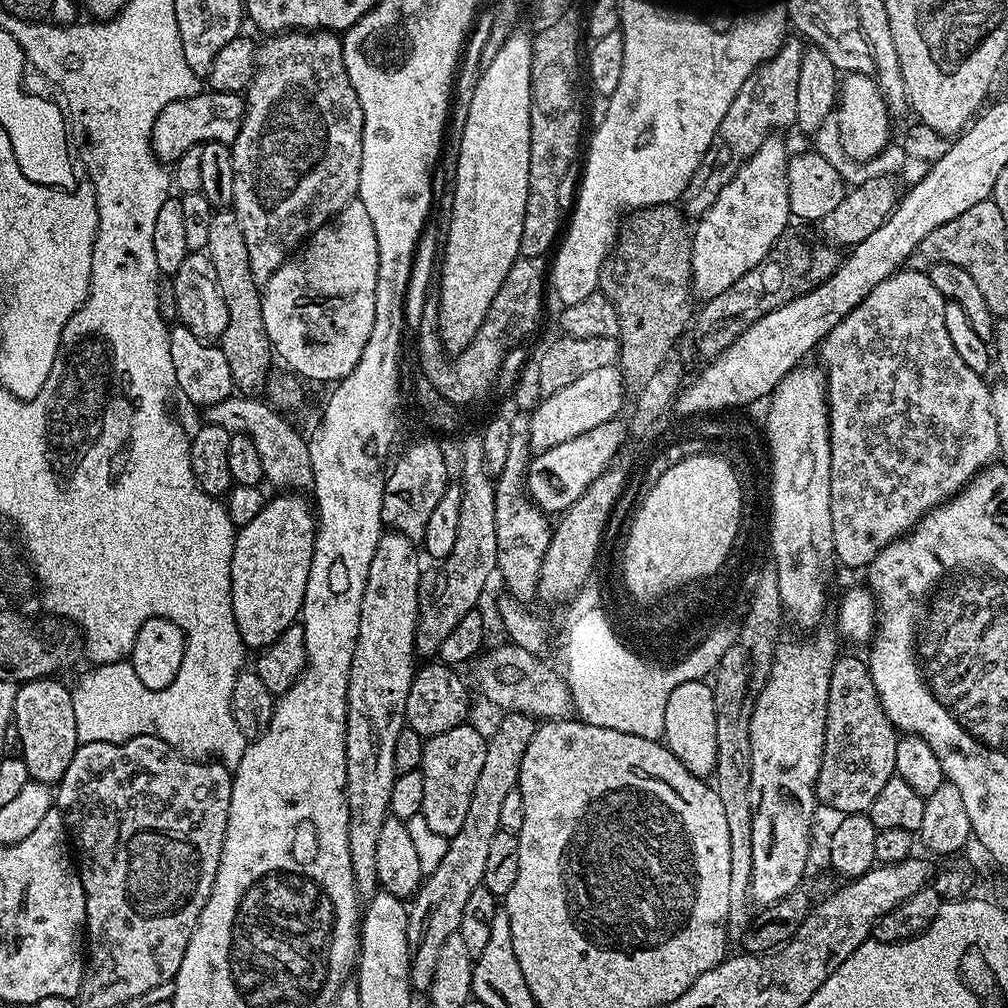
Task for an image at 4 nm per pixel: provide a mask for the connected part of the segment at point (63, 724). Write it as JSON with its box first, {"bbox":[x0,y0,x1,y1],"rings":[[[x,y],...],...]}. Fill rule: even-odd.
{"bbox":[12,678,80,785],"rings":[[[60,678],[24,681],[16,689],[16,697],[12,703],[12,722],[18,726],[18,735],[21,738],[21,748],[18,755],[26,762],[29,777],[40,784],[59,785],[60,779],[66,774],[66,766],[70,766],[70,758],[74,758],[80,744],[77,723],[74,720],[72,688],[69,685],[64,685]]]}

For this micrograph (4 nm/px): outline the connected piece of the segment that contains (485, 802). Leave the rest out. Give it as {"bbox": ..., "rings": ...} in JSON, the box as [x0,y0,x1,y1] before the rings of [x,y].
{"bbox":[406,711,538,993],"rings":[[[509,711],[500,720],[500,725],[487,737],[486,762],[482,762],[482,774],[478,774],[478,786],[470,798],[470,810],[466,810],[466,822],[462,830],[448,841],[448,849],[438,862],[438,870],[427,873],[426,879],[411,897],[408,904],[406,942],[410,954],[410,982],[417,993],[427,993],[434,978],[434,965],[438,962],[438,950],[442,950],[446,938],[459,932],[462,909],[475,888],[481,887],[486,874],[486,857],[494,834],[501,831],[499,812],[506,794],[517,791],[522,770],[522,754],[530,746],[538,727],[537,721],[523,712]]]}

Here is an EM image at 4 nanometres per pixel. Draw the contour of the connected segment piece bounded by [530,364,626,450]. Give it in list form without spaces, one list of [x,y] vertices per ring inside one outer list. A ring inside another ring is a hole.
[[[607,364],[598,370],[590,370],[590,374],[582,374],[582,378],[570,382],[570,386],[562,386],[562,390],[543,397],[539,406],[532,411],[530,438],[533,449],[553,448],[570,438],[578,438],[578,434],[586,434],[586,430],[594,430],[594,426],[602,426],[602,422],[617,419],[621,415],[620,407],[624,404],[624,398],[626,398],[626,391],[619,367]]]

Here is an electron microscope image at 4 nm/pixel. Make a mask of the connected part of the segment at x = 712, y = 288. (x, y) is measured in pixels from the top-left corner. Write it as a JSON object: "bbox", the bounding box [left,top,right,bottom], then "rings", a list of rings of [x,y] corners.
{"bbox":[691,138,792,301],"rings":[[[770,138],[758,146],[758,150],[738,170],[726,186],[722,186],[722,194],[714,198],[714,206],[706,210],[703,216],[695,221],[696,230],[691,233],[692,245],[692,283],[691,291],[701,296],[701,301],[708,301],[729,290],[748,270],[758,266],[782,237],[789,231],[788,220],[792,216],[790,198],[788,197],[788,161],[790,151],[780,138]]]}

